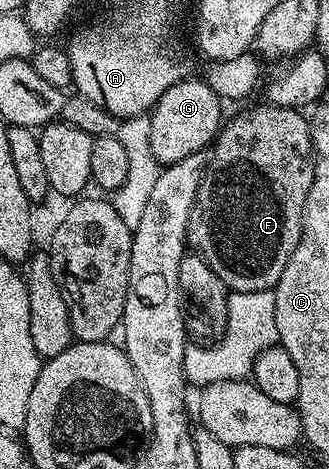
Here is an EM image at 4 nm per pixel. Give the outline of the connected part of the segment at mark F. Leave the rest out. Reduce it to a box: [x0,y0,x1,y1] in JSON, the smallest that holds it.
[188,105,313,292]

